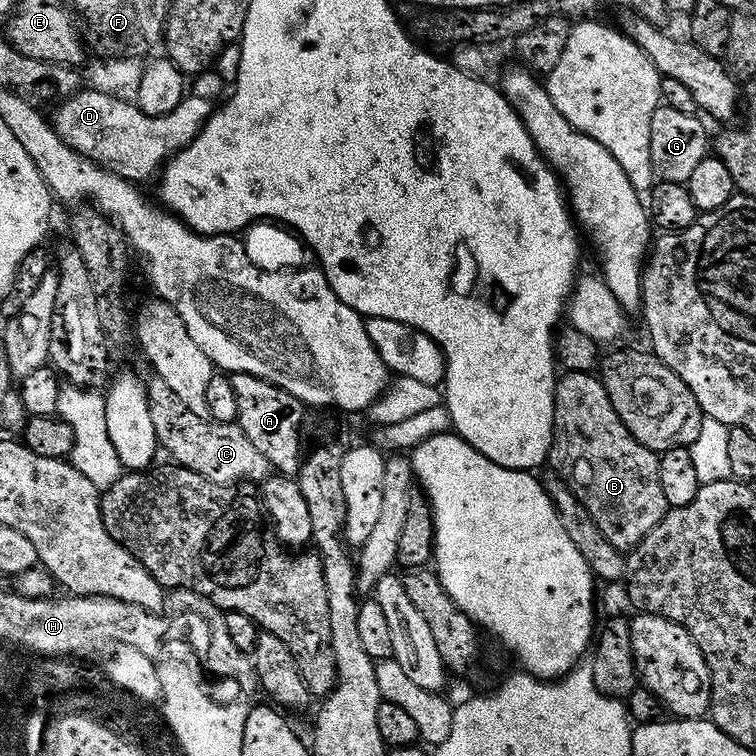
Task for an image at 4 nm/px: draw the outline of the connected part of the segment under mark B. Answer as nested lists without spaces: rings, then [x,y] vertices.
[[[564,372],[557,379],[556,389],[552,391],[552,445],[548,447],[547,463],[552,464],[551,471],[563,478],[566,486],[578,498],[578,502],[582,502],[582,506],[586,506],[590,518],[594,518],[594,522],[598,526],[598,530],[602,530],[602,534],[606,534],[609,538],[617,538],[616,536],[639,538],[648,533],[661,520],[669,507],[666,502],[666,494],[662,494],[662,482],[658,479],[659,461],[660,458],[657,453],[650,451],[646,446],[642,446],[642,442],[638,442],[638,438],[634,438],[634,434],[630,434],[630,430],[626,430],[622,418],[618,418],[614,406],[610,406],[610,398],[602,386],[599,375],[590,372]]]

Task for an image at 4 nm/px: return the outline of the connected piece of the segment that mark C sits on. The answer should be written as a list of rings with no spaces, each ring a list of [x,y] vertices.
[[[152,374],[149,377],[146,391],[150,422],[154,426],[157,445],[168,451],[169,461],[179,464],[181,468],[194,470],[215,484],[252,482],[248,480],[260,482],[269,475],[270,465],[266,458],[262,458],[254,442],[246,438],[239,423],[220,424],[217,420],[194,414],[194,410],[190,410],[190,406],[186,406],[186,402],[182,402],[182,398],[178,398],[178,394],[174,394],[174,390],[170,390],[160,376]]]

